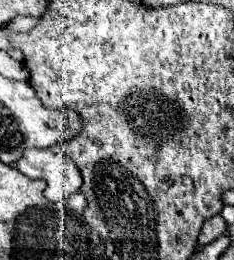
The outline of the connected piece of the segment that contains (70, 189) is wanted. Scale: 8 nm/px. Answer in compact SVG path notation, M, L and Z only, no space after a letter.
M28 150L16 162L16 168L34 180L44 180L44 196L50 202L68 200L82 186L82 176L70 158L62 158L50 150Z

